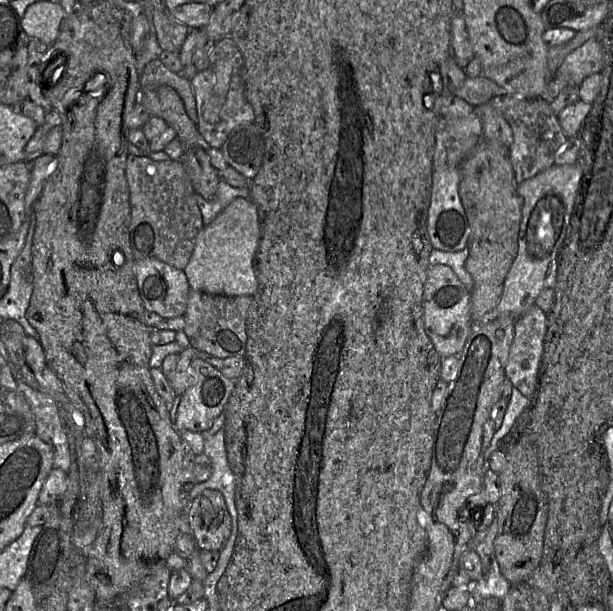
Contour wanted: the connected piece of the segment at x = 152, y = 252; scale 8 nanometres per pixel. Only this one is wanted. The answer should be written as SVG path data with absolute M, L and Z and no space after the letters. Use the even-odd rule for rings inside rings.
M128 155L125 172L130 192L130 246L134 259L154 258L183 270L191 257L196 237L204 227L196 192L183 163L171 159L155 161L146 155Z

